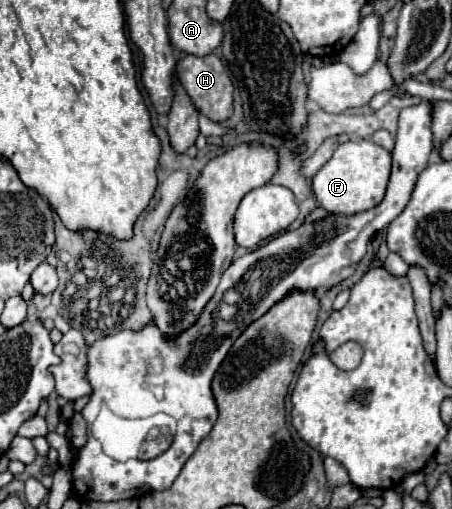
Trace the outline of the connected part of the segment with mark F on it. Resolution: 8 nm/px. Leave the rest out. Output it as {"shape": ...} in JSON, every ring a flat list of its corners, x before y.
{"shape":[[349,140,341,144,331,156,331,160,313,176,311,188,315,200,323,210,337,214,355,214,371,210,375,208,375,204,379,204,379,200,383,200,389,172,391,172,391,154,385,148,369,140,359,142]]}

